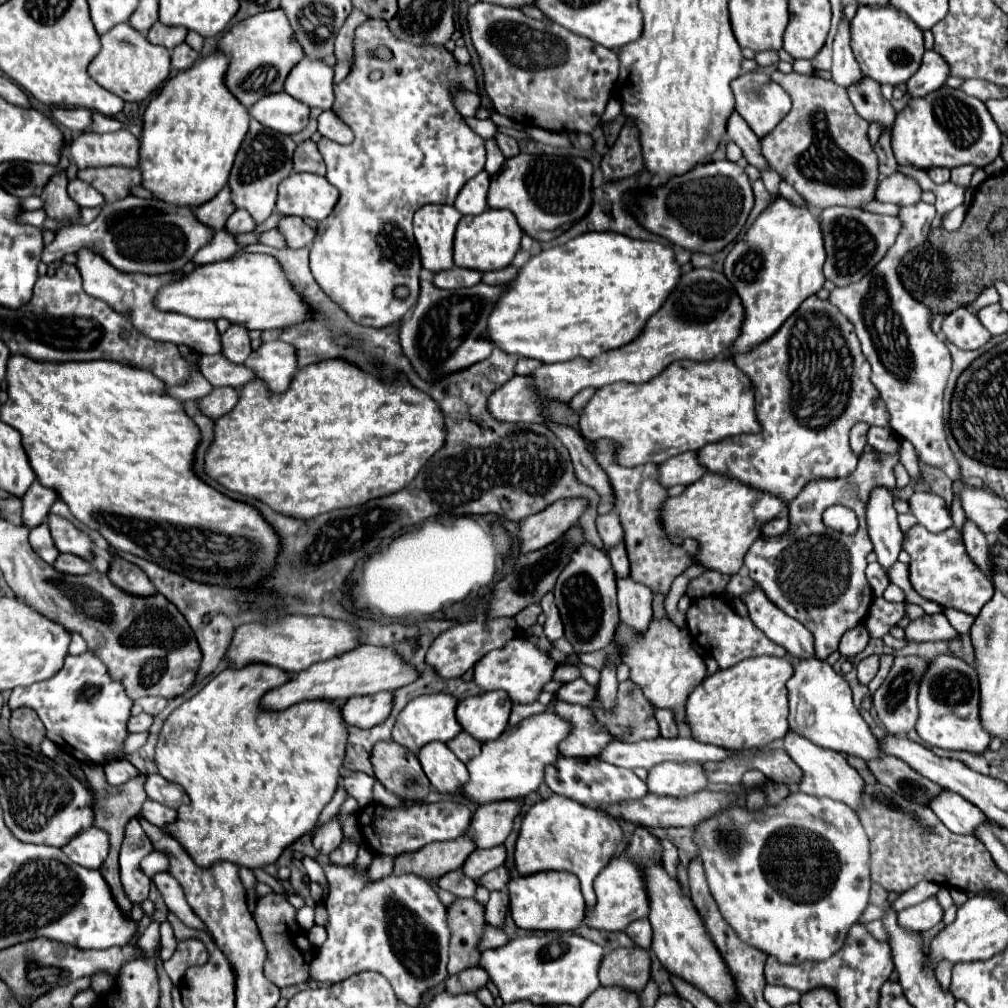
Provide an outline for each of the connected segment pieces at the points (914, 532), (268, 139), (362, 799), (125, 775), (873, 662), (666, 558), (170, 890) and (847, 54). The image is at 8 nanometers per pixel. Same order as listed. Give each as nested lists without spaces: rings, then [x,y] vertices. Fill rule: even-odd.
[[[914,525],[904,533],[902,549],[910,555],[910,583],[922,599],[970,613],[974,617],[992,599],[994,587],[990,579],[972,563],[972,559],[968,559],[962,535],[954,527],[942,533],[930,533],[924,527]]]
[[[256,119],[250,121],[250,129],[236,153],[234,167],[230,171],[228,187],[232,191],[232,201],[236,209],[246,209],[256,225],[266,221],[270,213],[276,207],[276,189],[282,179],[286,179],[292,173],[292,155],[294,155],[296,143],[290,135],[276,133],[264,125],[260,125]]]
[[[350,773],[350,777],[342,779],[342,787],[346,789],[346,793],[350,797],[354,797],[358,801],[360,807],[366,807],[374,801],[372,799],[372,785],[374,785],[374,779],[370,775]]]
[[[126,759],[106,763],[104,771],[106,771],[106,779],[110,785],[124,785],[128,779],[132,779],[132,775],[138,775],[138,769],[132,767]]]
[[[870,655],[870,657],[862,659],[862,661],[858,663],[858,667],[856,667],[858,681],[860,681],[862,685],[868,685],[868,681],[874,679],[876,671],[878,671],[878,655]]]
[[[600,447],[600,455],[596,455],[596,461],[608,471],[608,477],[612,479],[614,491],[616,491],[616,509],[620,515],[620,523],[624,529],[624,543],[628,547],[628,559],[630,559],[630,577],[638,583],[648,585],[654,593],[668,593],[672,581],[682,575],[692,563],[696,553],[696,541],[686,539],[680,547],[666,541],[662,527],[658,527],[658,509],[662,501],[668,497],[666,489],[660,487],[656,481],[656,465],[648,463],[648,467],[616,467],[612,463],[612,451],[608,447]]]
[[[160,873],[154,877],[154,883],[158,887],[158,891],[162,893],[164,901],[166,901],[166,907],[170,911],[174,911],[188,927],[196,927],[196,929],[202,929],[206,931],[204,923],[196,917],[196,913],[188,907],[186,899],[184,899],[184,893],[182,893],[182,887],[172,879],[172,875],[168,873]]]
[[[840,21],[836,39],[834,39],[834,59],[832,59],[832,83],[848,89],[852,85],[858,85],[864,75],[850,51],[850,25],[846,21]]]

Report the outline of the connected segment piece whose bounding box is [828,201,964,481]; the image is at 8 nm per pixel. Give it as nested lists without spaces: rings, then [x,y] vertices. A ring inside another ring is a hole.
[[[922,201],[912,207],[902,207],[898,213],[902,229],[888,255],[860,283],[852,283],[852,287],[836,287],[828,301],[854,325],[862,353],[872,365],[870,379],[888,407],[890,427],[900,437],[912,441],[918,457],[926,465],[942,469],[952,481],[964,481],[944,435],[942,391],[950,375],[952,357],[944,341],[932,333],[928,309],[920,307],[920,303],[900,287],[900,277],[896,275],[900,259],[928,237],[934,215],[934,205]]]

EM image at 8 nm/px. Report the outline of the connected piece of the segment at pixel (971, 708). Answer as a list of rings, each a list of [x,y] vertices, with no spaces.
[[[948,653],[936,655],[930,661],[918,685],[920,719],[916,723],[916,731],[922,737],[922,741],[928,745],[954,751],[984,753],[992,737],[980,727],[978,705],[980,705],[980,691],[978,691],[976,669],[966,661],[962,661],[960,657]]]

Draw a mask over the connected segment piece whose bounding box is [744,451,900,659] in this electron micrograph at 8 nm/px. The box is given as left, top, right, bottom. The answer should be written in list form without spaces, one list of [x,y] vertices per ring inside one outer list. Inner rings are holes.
[[[870,451],[866,455],[860,457],[858,467],[852,475],[848,475],[846,479],[820,479],[816,483],[808,483],[804,487],[804,491],[788,505],[788,519],[790,519],[790,527],[778,535],[778,537],[758,537],[752,547],[748,549],[746,557],[744,557],[744,565],[748,567],[748,575],[754,579],[754,583],[758,583],[762,587],[762,591],[768,595],[768,599],[778,605],[786,615],[798,619],[814,637],[814,657],[816,659],[826,659],[830,653],[834,653],[838,649],[838,641],[840,637],[854,629],[858,623],[862,623],[862,619],[866,619],[870,605],[874,603],[874,593],[872,587],[866,581],[866,555],[872,551],[872,543],[868,539],[866,533],[866,515],[864,515],[864,507],[868,501],[868,495],[872,491],[872,487],[888,487],[894,489],[894,467],[898,463],[900,455],[884,455],[878,451]],[[830,505],[844,505],[848,509],[852,509],[858,517],[858,531],[852,535],[834,531],[824,527],[822,523],[822,513],[826,507]]]

